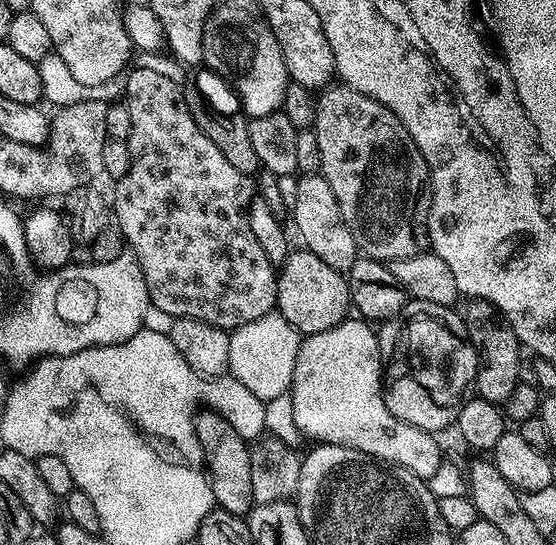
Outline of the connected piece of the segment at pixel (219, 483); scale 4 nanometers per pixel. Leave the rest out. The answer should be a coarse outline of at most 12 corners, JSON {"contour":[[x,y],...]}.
{"contour":[[218,412],[194,414],[214,503],[249,513],[251,445]]}

